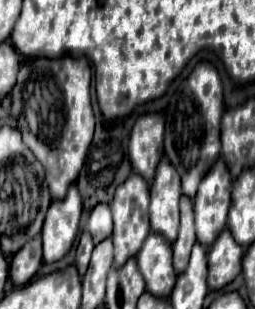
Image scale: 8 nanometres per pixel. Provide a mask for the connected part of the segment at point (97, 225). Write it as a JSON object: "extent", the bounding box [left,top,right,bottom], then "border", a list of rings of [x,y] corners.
{"extent":[87,202,111,242],"border":[[[99,202],[93,210],[91,210],[91,216],[89,216],[89,222],[87,222],[87,230],[91,232],[93,236],[93,242],[101,242],[103,238],[107,238],[111,234],[111,210],[109,210],[109,204],[103,204]]]}

